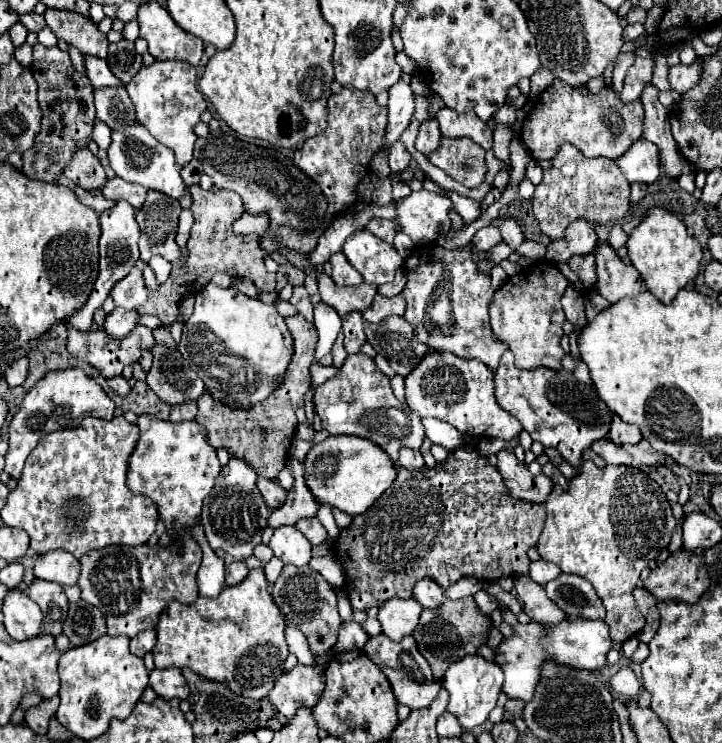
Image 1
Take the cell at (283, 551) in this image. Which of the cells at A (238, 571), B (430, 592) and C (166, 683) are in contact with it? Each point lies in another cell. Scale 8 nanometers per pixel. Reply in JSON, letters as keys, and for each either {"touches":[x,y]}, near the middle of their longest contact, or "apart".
{"A":"apart","B":"apart","C":"apart"}

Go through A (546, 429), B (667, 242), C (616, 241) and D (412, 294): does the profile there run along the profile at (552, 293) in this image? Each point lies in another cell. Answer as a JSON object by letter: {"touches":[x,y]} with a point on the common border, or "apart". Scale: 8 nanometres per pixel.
{"A":{"touches":[530,369]},"B":"apart","C":"apart","D":{"touches":[491,327]}}

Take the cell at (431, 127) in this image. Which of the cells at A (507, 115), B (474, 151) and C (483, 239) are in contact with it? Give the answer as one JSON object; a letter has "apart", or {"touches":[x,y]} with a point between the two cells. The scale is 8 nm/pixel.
{"A":"apart","B":{"touches":[437,147]},"C":"apart"}

